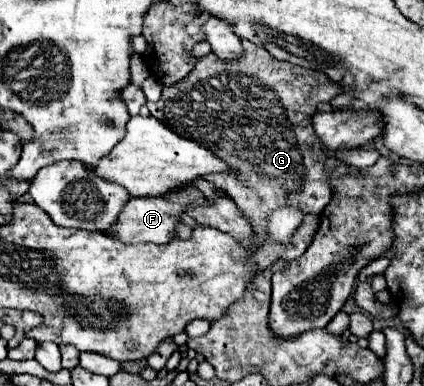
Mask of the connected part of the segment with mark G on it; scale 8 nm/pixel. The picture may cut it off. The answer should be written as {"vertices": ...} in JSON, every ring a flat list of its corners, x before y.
{"vertices":[[245,40,243,48,245,48,245,56,239,60,227,62,227,60,217,58,213,52,207,54,205,58,197,60,195,68,191,70,191,74,185,80,181,80,175,86,163,88,161,100,147,102,147,108,167,128,181,134,183,138,203,144,207,150,211,150,215,156,219,156,221,160,225,160,231,168,235,168,239,172,239,174,231,172,225,176,215,174,215,176,207,176,207,180,217,184,219,188,223,188,231,196,231,200,235,200,239,210,251,220,253,230,259,232,261,236,265,236,267,226,269,226,269,216,271,216,271,212,275,212,275,208,297,206,303,214,321,214,323,208,331,202,329,182,323,172,327,158,339,158,341,162,345,162,349,166,367,168,381,154,375,150,367,150,367,148,355,148,355,150,351,148,345,152,327,150,321,144,321,140,317,138,311,118,315,114,317,104,331,102,341,92,341,88,337,84,333,84,331,80,327,80,327,76,323,76,323,72,305,70,291,62,275,60,273,56,269,56,269,52,263,46,257,46,257,44,251,44]]}

